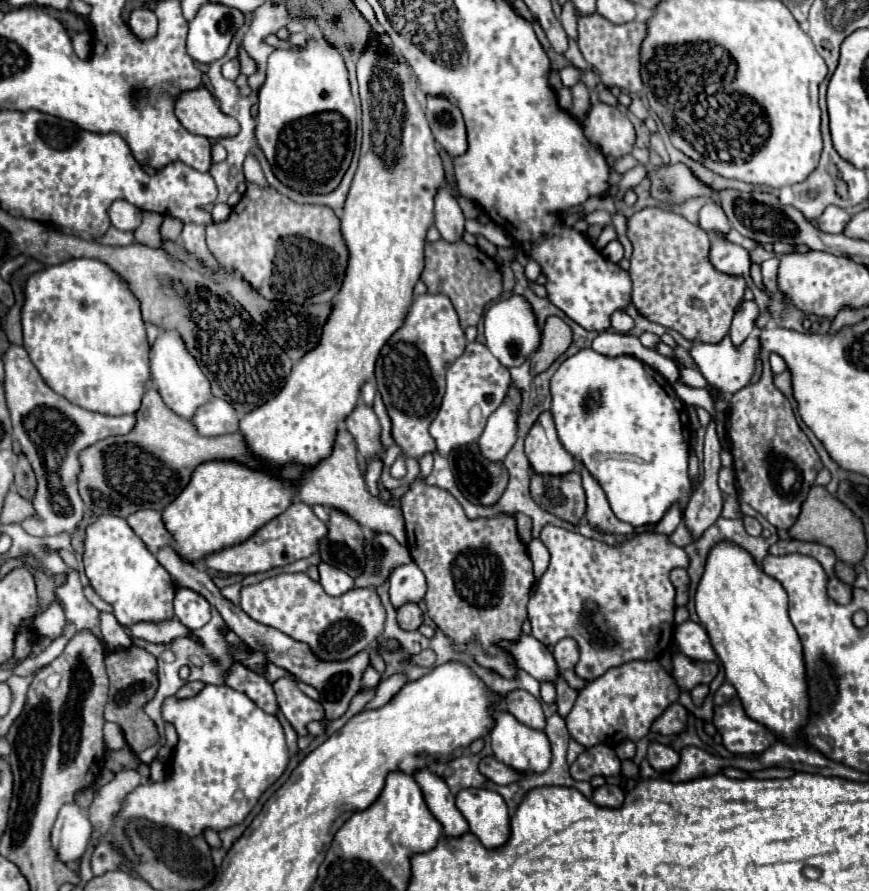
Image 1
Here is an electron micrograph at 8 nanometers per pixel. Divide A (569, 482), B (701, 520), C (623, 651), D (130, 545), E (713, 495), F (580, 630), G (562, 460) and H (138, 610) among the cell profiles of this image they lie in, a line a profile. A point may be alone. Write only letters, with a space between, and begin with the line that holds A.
A
B E
C F
D H
G

